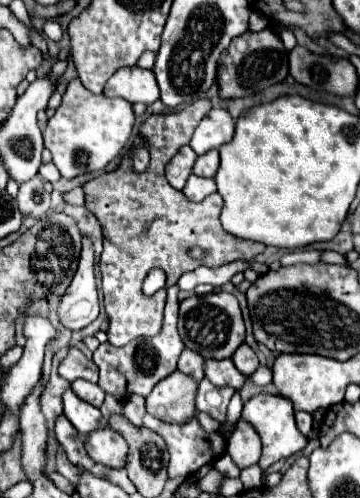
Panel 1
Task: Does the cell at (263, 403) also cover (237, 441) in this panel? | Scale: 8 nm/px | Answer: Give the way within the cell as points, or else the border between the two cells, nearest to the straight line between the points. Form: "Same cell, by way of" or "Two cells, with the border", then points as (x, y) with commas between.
Two cells, with the border (241, 419), (245, 420), (245, 423), (251, 424), (256, 429), (256, 432), (260, 435), (261, 458), (259, 461), (259, 465)

